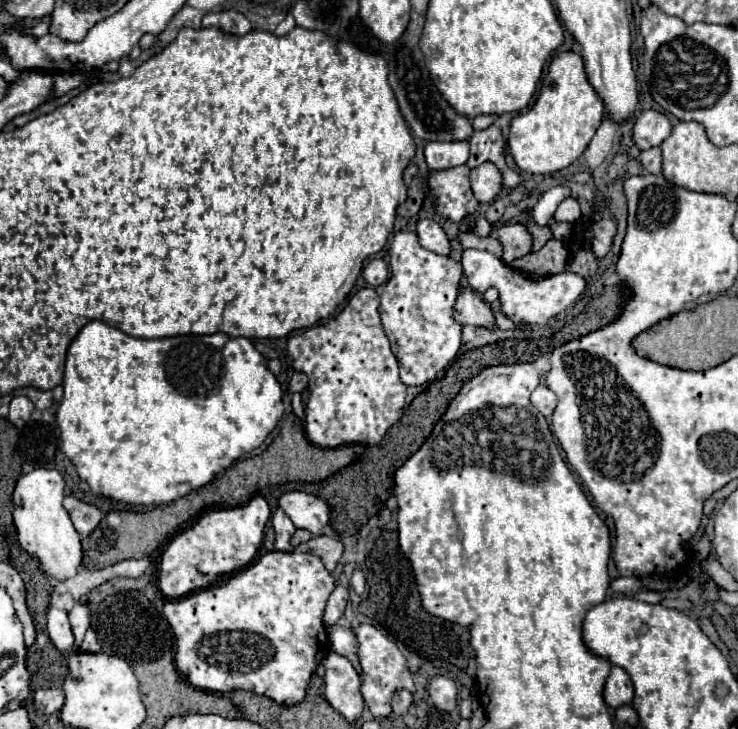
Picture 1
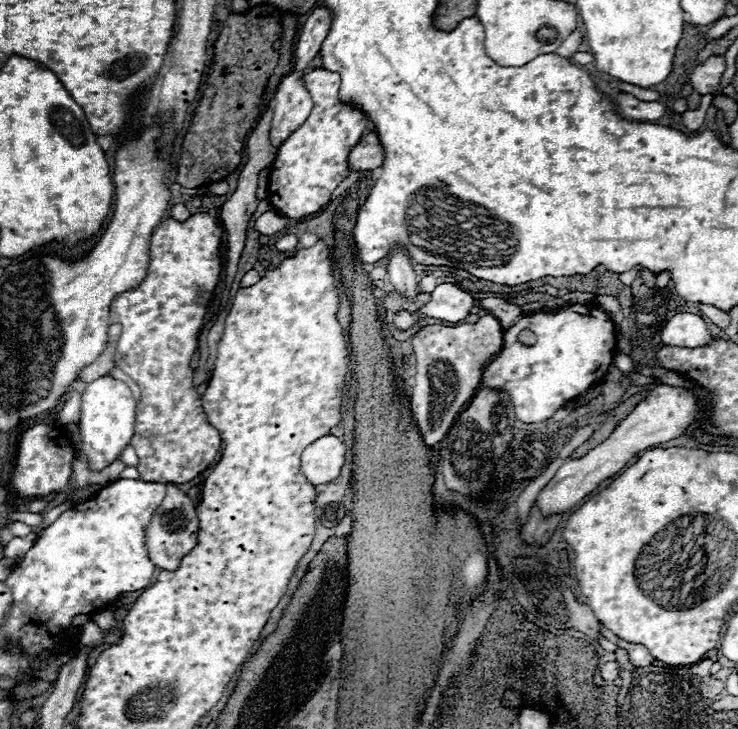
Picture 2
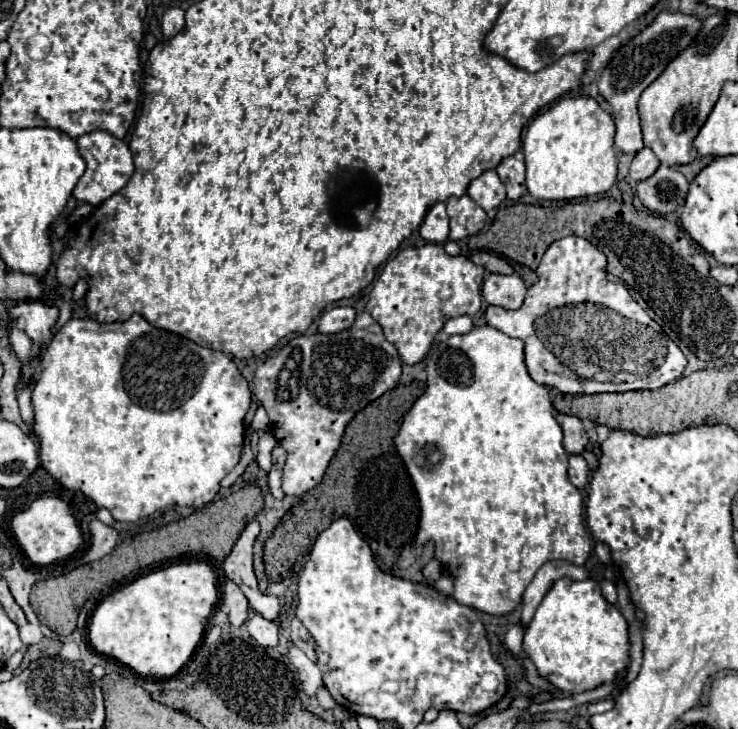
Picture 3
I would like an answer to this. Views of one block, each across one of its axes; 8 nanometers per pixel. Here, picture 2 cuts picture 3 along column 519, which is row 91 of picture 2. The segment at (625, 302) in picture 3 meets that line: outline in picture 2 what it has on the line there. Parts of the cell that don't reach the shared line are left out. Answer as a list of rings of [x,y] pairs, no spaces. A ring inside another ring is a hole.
[[[324,68],[308,70],[304,84],[312,96],[314,108],[306,122],[278,148],[268,182],[268,200],[272,208],[286,218],[302,218],[328,204],[334,188],[348,176],[348,154],[368,128],[368,120],[360,110],[338,100],[338,72],[328,72]]]

